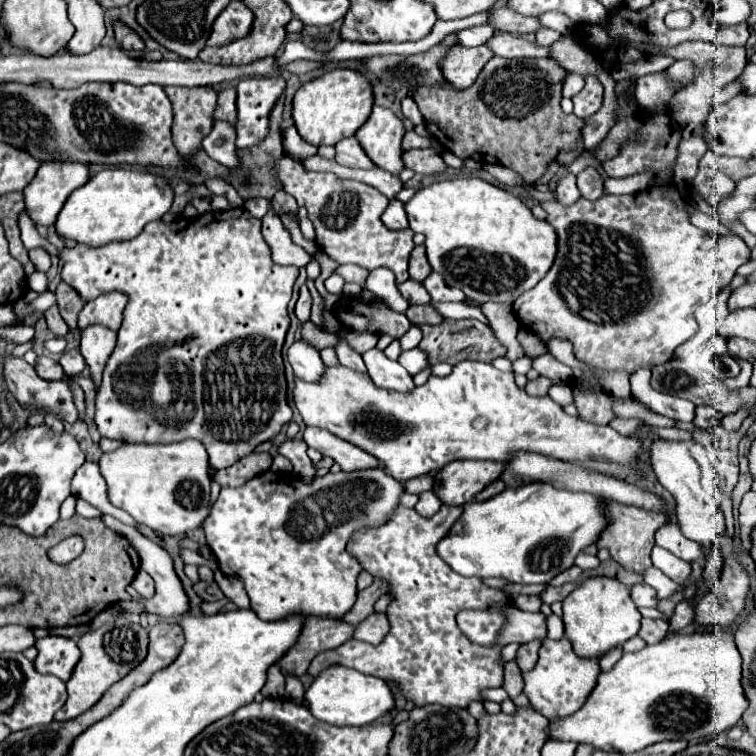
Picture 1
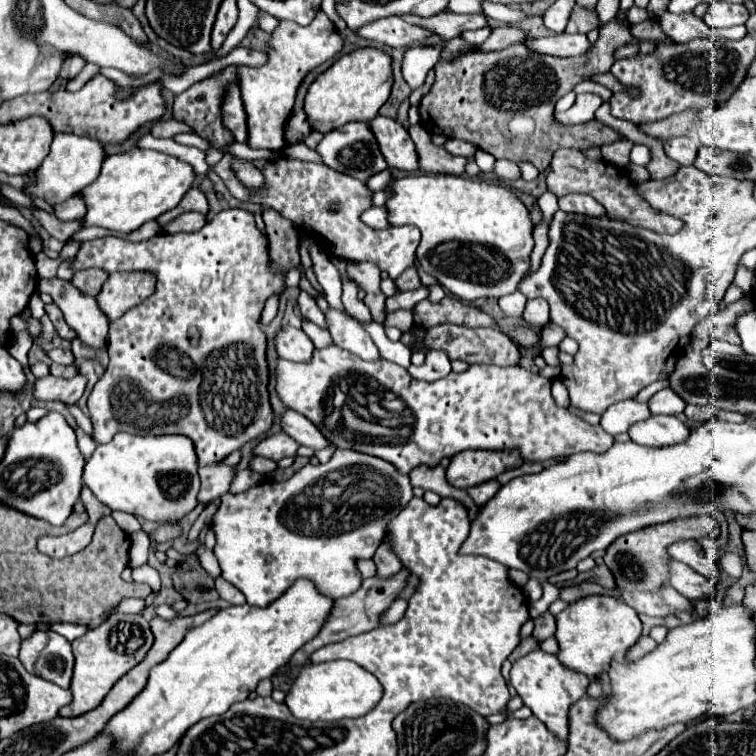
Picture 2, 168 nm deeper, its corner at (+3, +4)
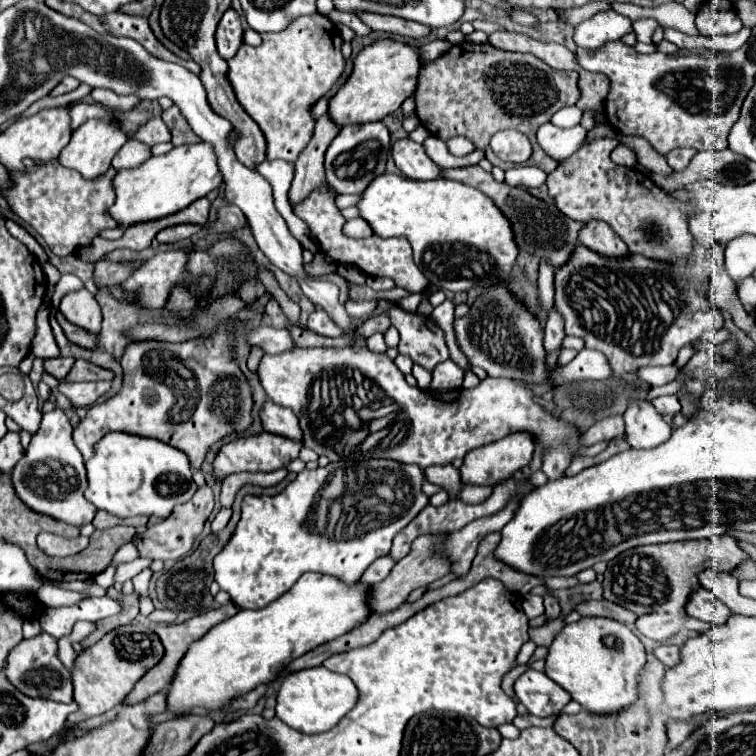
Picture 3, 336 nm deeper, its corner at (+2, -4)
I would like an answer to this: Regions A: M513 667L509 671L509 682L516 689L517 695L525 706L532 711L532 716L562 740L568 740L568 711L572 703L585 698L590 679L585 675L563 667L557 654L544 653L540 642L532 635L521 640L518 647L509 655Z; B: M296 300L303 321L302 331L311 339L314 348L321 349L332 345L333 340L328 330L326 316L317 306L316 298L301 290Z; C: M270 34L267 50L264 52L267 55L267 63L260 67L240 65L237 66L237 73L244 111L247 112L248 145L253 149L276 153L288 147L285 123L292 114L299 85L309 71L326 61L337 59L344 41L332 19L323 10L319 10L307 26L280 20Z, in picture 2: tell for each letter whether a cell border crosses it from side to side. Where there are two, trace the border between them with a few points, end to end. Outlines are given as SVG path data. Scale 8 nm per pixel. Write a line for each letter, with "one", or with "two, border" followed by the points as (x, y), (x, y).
A: two, border (539, 648), (531, 650), (512, 662)
B: two, border (302, 318), (311, 320), (327, 329)
C: one

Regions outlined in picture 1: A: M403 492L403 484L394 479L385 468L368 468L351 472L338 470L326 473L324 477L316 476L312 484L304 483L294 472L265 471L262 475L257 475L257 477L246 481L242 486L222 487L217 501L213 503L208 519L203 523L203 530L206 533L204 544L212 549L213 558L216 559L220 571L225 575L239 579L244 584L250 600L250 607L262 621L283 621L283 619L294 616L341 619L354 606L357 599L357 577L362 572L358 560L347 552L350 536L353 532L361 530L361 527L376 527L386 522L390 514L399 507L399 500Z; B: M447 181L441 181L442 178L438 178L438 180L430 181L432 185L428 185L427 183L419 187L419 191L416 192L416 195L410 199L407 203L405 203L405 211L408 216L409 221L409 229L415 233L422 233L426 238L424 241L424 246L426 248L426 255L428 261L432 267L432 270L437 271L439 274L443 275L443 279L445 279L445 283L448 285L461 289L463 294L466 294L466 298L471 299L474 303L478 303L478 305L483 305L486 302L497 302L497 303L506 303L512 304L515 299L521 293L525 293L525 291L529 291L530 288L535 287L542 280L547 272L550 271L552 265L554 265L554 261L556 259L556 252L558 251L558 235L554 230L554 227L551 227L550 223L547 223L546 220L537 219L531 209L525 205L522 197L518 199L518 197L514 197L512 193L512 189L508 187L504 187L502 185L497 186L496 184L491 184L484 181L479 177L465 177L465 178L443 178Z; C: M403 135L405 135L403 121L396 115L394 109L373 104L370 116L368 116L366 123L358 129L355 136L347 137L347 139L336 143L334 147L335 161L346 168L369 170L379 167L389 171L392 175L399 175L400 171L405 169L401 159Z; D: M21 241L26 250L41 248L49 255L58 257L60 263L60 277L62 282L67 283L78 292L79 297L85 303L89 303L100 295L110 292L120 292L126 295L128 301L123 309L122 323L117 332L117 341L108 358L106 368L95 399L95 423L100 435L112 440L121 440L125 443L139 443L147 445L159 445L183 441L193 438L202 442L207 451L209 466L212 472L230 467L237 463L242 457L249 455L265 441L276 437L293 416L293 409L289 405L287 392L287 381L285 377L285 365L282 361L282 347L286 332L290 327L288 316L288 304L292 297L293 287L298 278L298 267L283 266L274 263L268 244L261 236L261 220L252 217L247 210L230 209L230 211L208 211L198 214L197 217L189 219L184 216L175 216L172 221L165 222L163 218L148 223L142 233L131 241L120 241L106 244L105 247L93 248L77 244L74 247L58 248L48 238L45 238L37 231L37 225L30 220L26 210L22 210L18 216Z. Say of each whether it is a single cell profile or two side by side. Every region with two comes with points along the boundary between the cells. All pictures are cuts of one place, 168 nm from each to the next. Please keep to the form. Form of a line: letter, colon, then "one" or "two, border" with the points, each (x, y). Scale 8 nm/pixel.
A: one
B: one
C: two, border (355, 136), (359, 146), (375, 166)
D: one

